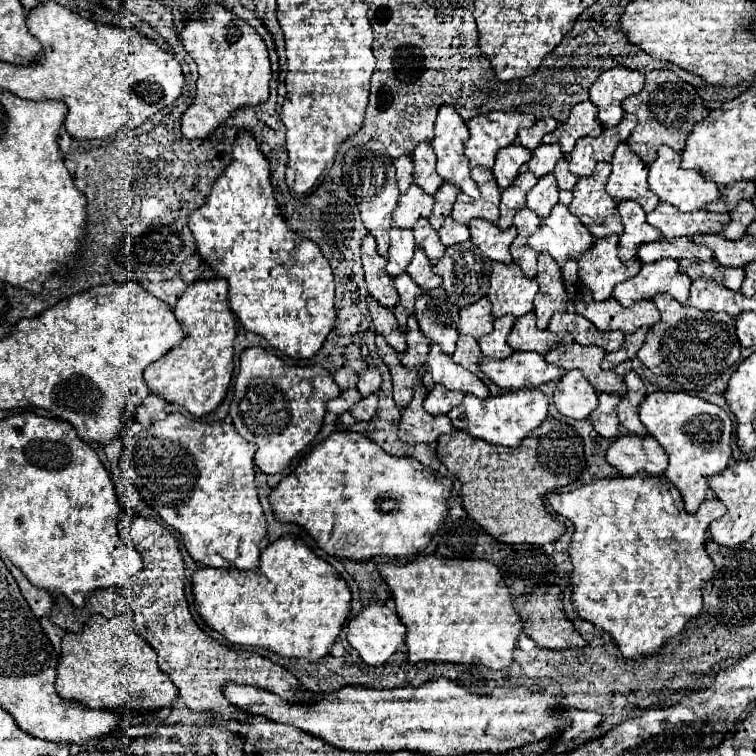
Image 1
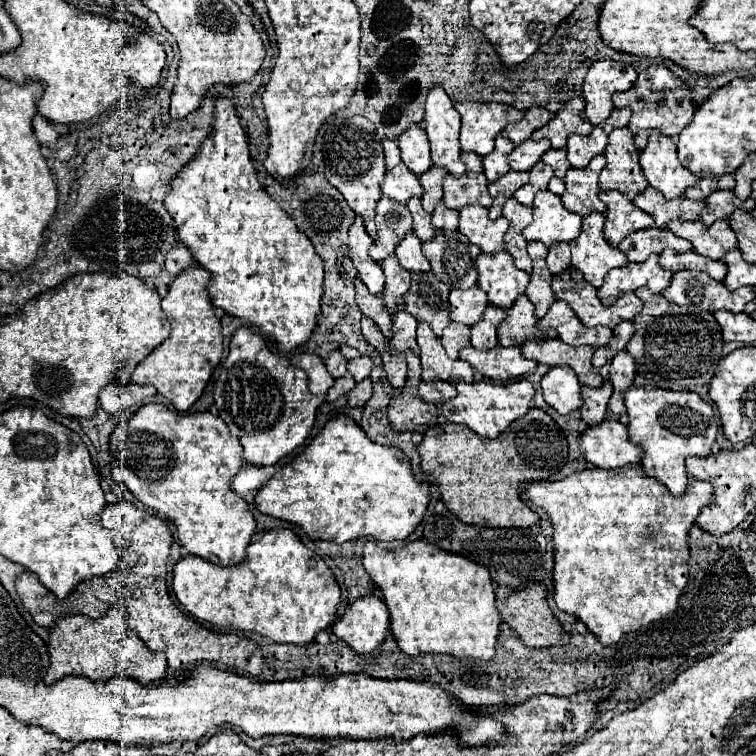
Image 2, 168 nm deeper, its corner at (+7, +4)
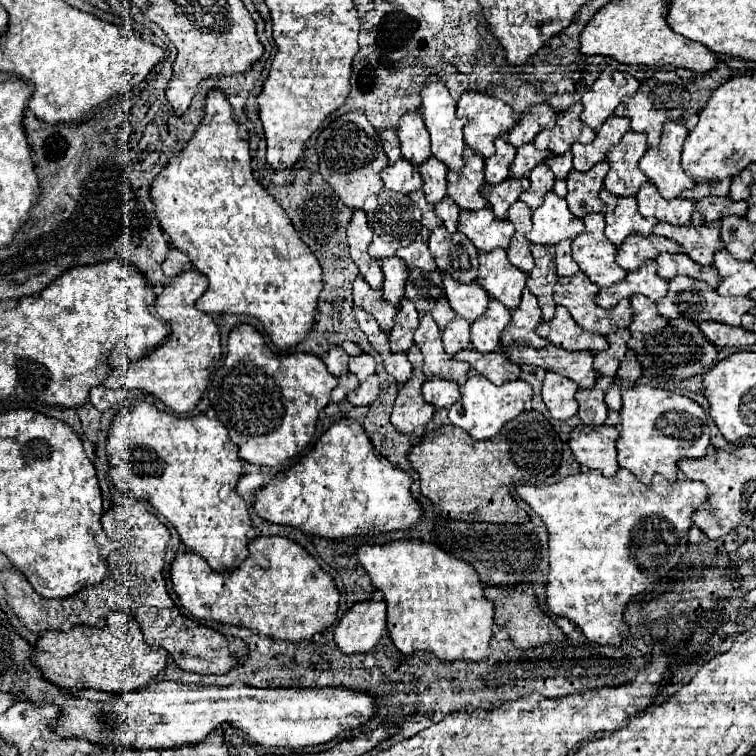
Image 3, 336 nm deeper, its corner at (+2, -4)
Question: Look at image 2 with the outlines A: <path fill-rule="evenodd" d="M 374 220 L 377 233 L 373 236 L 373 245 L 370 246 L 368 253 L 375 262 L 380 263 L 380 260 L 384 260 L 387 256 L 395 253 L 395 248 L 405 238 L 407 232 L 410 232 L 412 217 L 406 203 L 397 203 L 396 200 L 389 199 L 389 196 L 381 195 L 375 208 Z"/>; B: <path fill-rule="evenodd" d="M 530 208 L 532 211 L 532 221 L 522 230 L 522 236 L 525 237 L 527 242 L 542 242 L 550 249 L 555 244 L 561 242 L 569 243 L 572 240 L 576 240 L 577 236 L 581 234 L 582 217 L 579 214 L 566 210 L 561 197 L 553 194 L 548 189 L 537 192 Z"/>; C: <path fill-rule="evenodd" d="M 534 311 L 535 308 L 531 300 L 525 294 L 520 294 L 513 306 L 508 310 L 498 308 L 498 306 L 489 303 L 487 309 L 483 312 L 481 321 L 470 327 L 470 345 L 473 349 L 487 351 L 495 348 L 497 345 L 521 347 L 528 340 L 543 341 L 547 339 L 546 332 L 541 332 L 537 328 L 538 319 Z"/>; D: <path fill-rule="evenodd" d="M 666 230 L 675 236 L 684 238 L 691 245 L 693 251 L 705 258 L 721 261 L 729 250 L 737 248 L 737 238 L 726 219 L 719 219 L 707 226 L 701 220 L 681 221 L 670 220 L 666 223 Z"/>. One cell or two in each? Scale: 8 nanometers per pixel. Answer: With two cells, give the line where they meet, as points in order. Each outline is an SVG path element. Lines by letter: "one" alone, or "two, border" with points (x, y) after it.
A: one
B: one
C: two, border (506, 310), (505, 317), (496, 327), (498, 344)
D: one

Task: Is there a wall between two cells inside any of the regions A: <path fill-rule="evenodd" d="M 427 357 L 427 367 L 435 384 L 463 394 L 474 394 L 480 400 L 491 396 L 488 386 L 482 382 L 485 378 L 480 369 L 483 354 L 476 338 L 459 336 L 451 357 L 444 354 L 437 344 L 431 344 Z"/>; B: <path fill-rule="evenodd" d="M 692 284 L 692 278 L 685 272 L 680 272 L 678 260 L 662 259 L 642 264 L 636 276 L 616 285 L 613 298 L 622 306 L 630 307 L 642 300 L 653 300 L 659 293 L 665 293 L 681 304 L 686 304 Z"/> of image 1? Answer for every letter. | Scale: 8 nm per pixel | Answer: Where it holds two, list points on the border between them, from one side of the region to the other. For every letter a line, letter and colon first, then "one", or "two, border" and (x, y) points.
A: two, border (451, 357), (457, 364), (465, 367), (481, 380)
B: one

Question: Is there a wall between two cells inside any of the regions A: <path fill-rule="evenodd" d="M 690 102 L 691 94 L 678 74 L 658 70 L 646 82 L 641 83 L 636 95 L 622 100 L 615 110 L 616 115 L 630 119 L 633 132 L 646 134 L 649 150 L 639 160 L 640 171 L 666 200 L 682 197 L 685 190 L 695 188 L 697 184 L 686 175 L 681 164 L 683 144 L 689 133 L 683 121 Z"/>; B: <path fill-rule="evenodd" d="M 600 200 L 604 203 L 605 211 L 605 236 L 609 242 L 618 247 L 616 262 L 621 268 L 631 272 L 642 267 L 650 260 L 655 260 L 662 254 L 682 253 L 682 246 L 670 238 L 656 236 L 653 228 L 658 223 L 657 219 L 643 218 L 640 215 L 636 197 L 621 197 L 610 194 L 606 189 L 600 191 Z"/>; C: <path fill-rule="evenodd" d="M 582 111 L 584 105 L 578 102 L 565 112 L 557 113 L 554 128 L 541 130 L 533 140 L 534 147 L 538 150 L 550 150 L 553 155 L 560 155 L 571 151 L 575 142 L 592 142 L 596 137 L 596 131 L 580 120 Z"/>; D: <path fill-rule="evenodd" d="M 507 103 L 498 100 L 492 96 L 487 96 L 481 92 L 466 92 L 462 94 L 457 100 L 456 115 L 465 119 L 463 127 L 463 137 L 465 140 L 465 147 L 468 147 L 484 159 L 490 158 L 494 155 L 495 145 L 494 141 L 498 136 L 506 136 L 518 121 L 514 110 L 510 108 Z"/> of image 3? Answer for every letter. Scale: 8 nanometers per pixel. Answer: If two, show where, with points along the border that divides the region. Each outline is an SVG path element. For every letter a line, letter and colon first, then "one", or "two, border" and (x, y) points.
A: two, border (682, 123), (668, 120), (661, 127), (658, 142), (649, 148)
B: two, border (652, 232), (650, 235), (640, 235), (638, 233), (630, 235), (618, 247)
C: one
D: one

